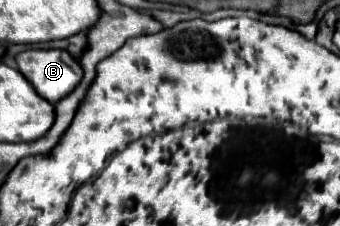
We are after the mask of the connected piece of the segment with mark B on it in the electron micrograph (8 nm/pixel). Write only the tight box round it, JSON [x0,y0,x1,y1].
[16,50,84,102]

